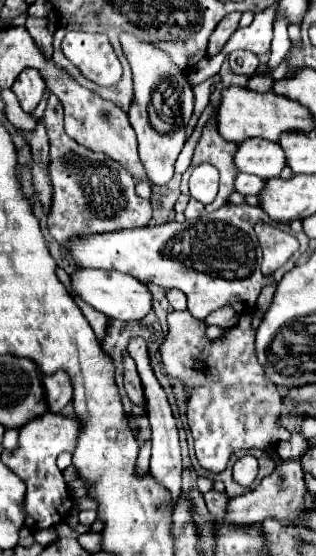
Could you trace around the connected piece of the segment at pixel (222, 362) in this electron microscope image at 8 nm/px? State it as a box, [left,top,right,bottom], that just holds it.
[160,311,290,473]

